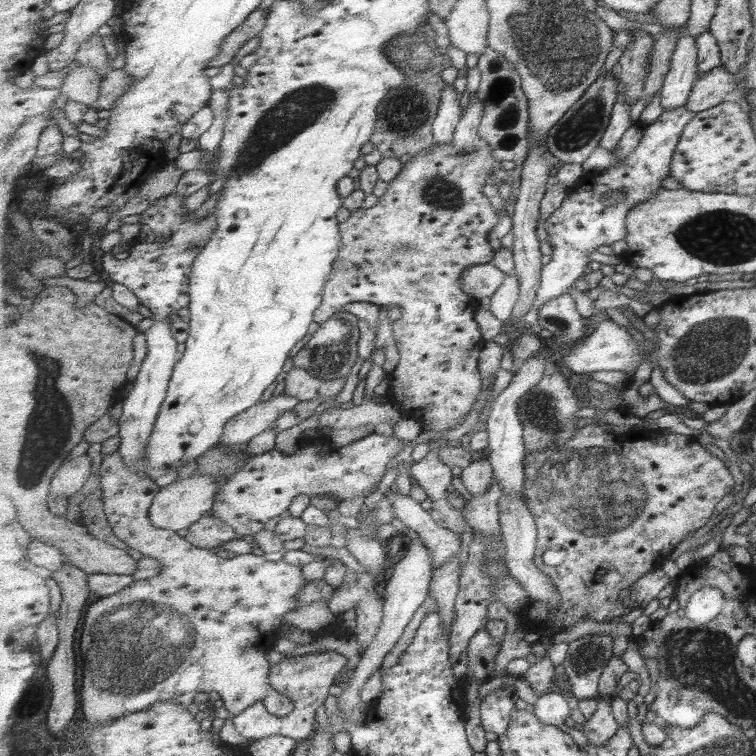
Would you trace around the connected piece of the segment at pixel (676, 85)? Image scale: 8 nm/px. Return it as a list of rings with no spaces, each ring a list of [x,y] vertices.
[[[681,33],[677,50],[671,60],[671,72],[667,74],[661,90],[665,109],[686,106],[691,91],[699,77],[699,60],[697,60],[697,39]]]

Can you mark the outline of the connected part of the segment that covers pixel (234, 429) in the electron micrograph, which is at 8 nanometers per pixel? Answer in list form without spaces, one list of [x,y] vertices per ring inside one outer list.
[[[285,392],[264,402],[259,401],[254,407],[235,416],[226,424],[220,444],[235,446],[249,442],[257,434],[269,430],[283,412],[293,410],[299,402],[297,397]]]

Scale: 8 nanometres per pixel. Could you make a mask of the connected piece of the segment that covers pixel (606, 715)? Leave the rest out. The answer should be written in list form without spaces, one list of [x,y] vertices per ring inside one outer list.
[[[600,695],[598,699],[598,707],[595,714],[590,719],[586,719],[583,732],[587,736],[589,744],[595,746],[607,746],[607,741],[613,738],[617,731],[621,728],[621,723],[616,719],[613,712],[612,695]]]

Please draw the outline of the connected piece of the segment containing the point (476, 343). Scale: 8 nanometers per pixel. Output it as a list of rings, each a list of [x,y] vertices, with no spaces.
[[[478,90],[477,92],[475,92],[475,96],[469,101],[469,104],[465,108],[464,113],[462,114],[462,120],[460,121],[460,124],[456,129],[455,138],[451,140],[450,143],[443,143],[443,144],[435,143],[428,149],[422,150],[418,155],[415,155],[414,157],[410,157],[410,159],[404,164],[404,167],[400,170],[400,173],[397,175],[397,178],[395,178],[393,182],[388,183],[386,191],[380,196],[377,206],[374,206],[373,208],[365,208],[365,209],[359,208],[359,210],[353,211],[350,217],[346,221],[343,221],[340,224],[339,230],[342,233],[342,244],[341,244],[341,248],[339,249],[339,256],[337,259],[335,259],[333,274],[331,274],[330,279],[326,282],[326,286],[322,294],[322,297],[323,297],[322,306],[319,307],[317,312],[315,313],[315,320],[314,320],[319,325],[321,323],[326,323],[331,317],[333,317],[333,314],[335,314],[335,312],[339,312],[339,310],[343,311],[343,307],[345,306],[345,304],[351,304],[352,302],[370,302],[371,304],[378,304],[380,307],[381,306],[399,307],[401,309],[401,317],[393,320],[392,333],[393,333],[394,342],[397,343],[396,349],[399,354],[400,360],[396,365],[395,370],[387,376],[387,379],[389,380],[388,381],[389,387],[386,393],[387,400],[391,404],[400,406],[401,414],[403,417],[410,417],[410,418],[416,419],[419,422],[422,421],[426,423],[426,426],[428,426],[428,430],[435,430],[435,431],[441,430],[441,432],[447,432],[447,430],[455,429],[456,428],[455,424],[457,424],[459,420],[461,420],[461,418],[466,418],[466,416],[471,412],[471,409],[474,407],[474,404],[477,402],[478,396],[481,395],[481,392],[482,392],[481,388],[483,388],[483,385],[485,386],[484,380],[482,379],[482,373],[480,372],[479,363],[480,363],[481,352],[483,348],[485,348],[485,344],[487,342],[483,339],[483,334],[481,334],[481,330],[479,330],[479,324],[477,324],[477,320],[475,320],[475,312],[474,312],[474,310],[477,309],[477,306],[479,306],[479,301],[476,297],[471,296],[470,293],[467,293],[462,289],[462,277],[463,275],[466,274],[467,268],[471,268],[473,264],[491,263],[492,260],[494,259],[494,256],[496,255],[494,250],[491,248],[488,236],[492,230],[495,230],[495,227],[499,224],[500,218],[502,216],[500,215],[500,209],[495,208],[495,206],[491,204],[491,200],[489,200],[489,197],[485,195],[485,192],[483,192],[483,188],[485,188],[485,184],[491,183],[491,180],[490,180],[491,174],[495,175],[495,172],[499,168],[501,168],[500,167],[501,161],[495,158],[494,148],[491,146],[491,144],[489,144],[487,141],[484,141],[479,136],[479,125],[482,124],[485,105],[484,105],[484,102],[481,100],[481,97],[477,95],[477,93],[478,93]]]

